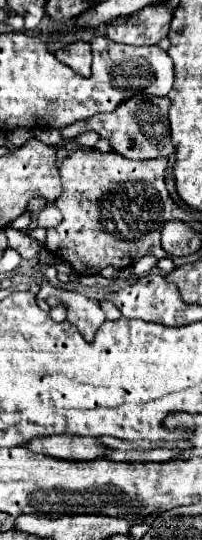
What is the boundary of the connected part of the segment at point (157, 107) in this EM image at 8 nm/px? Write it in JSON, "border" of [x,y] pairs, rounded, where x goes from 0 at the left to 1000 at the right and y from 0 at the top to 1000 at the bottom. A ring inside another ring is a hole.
{"border":[[[668,172],[639,187],[599,191],[559,209],[470,213],[431,224],[381,224],[322,239],[302,239],[302,250],[332,257],[381,254],[411,243],[470,243],[500,257],[530,257],[550,265],[550,280],[599,283],[629,294],[767,294],[767,291],[837,291],[866,276],[847,269],[847,246],[837,246],[837,206],[847,187],[827,180],[748,180],[728,172]]]}

